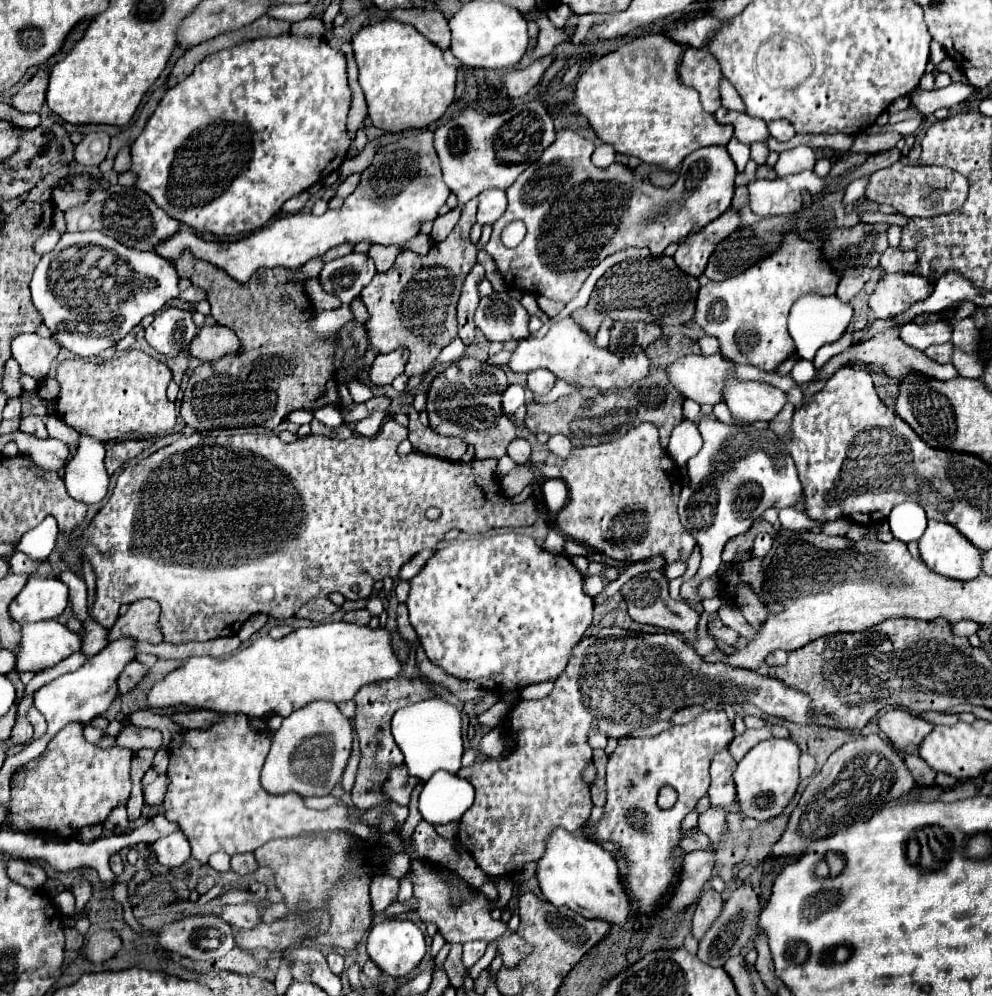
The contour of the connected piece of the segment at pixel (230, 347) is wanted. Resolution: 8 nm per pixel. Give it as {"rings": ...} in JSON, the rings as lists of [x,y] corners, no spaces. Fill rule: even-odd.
{"rings":[[[203,325],[191,341],[189,353],[201,361],[217,361],[225,355],[241,353],[241,341],[229,327]]]}

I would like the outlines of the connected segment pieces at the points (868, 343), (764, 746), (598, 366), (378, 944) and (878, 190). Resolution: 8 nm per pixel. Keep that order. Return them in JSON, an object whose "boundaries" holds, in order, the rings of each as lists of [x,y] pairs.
{"boundaries":[[[[891,327],[887,331],[881,331],[881,333],[875,333],[873,337],[867,337],[863,339],[861,343],[855,343],[855,347],[849,347],[843,353],[832,357],[821,369],[817,370],[817,378],[821,380],[828,380],[842,365],[851,363],[865,363],[865,365],[877,365],[883,369],[885,375],[893,377],[893,379],[901,379],[909,373],[921,373],[925,377],[933,377],[933,379],[939,379],[939,381],[947,381],[947,379],[953,379],[957,377],[957,369],[947,363],[947,365],[939,365],[935,361],[931,361],[927,355],[923,355],[923,351],[917,351],[917,349],[911,349],[907,347],[901,339],[899,339],[899,327]]],[[[767,739],[755,745],[739,763],[735,771],[737,801],[747,817],[767,821],[783,813],[799,787],[799,761],[801,749],[793,739]]],[[[565,317],[551,325],[545,337],[529,337],[519,341],[517,349],[513,351],[511,361],[507,363],[509,369],[517,373],[529,373],[533,369],[549,369],[557,375],[557,379],[567,381],[575,387],[595,387],[601,391],[607,389],[627,389],[633,383],[645,379],[649,375],[649,357],[641,351],[629,357],[617,357],[609,349],[597,347],[595,339],[585,333],[571,317]]],[[[399,919],[381,921],[381,923],[373,925],[373,929],[369,933],[367,955],[387,975],[405,977],[407,973],[411,973],[421,963],[421,959],[425,955],[425,937],[423,937],[421,929],[411,921],[399,921]]],[[[897,161],[895,165],[875,171],[871,175],[871,183],[865,191],[865,197],[875,203],[893,205],[899,213],[907,217],[935,217],[941,213],[953,213],[961,209],[967,199],[969,181],[953,169],[947,167],[923,167],[909,165],[905,161]]]]}

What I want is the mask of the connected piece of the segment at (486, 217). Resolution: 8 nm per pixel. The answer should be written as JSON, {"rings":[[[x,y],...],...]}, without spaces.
{"rings":[[[487,189],[479,195],[479,211],[477,223],[479,225],[493,225],[507,209],[507,197],[501,189]]]}

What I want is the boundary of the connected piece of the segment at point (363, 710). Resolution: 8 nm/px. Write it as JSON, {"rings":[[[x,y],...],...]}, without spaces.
{"rings":[[[393,677],[377,683],[367,683],[363,685],[357,695],[353,697],[355,701],[355,717],[353,725],[357,729],[357,739],[359,739],[359,749],[363,753],[363,759],[359,761],[355,785],[351,791],[353,805],[357,809],[371,809],[371,807],[385,807],[391,801],[385,799],[383,785],[389,777],[389,771],[397,765],[403,765],[403,753],[399,751],[397,743],[393,741],[391,735],[391,717],[397,709],[409,705],[409,703],[419,703],[429,697],[437,697],[437,693],[421,681],[421,677]]]}

